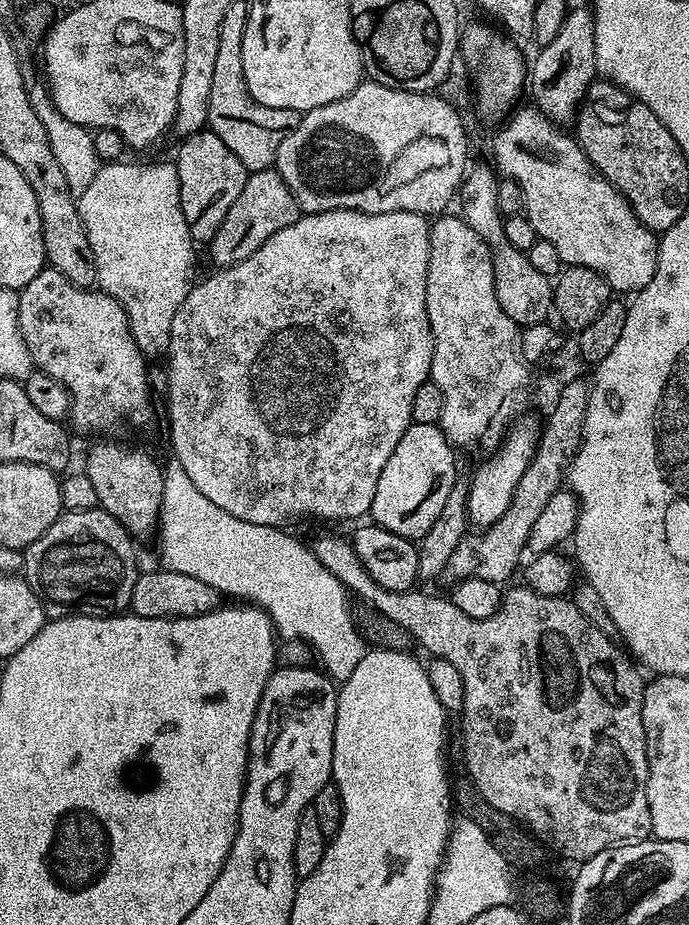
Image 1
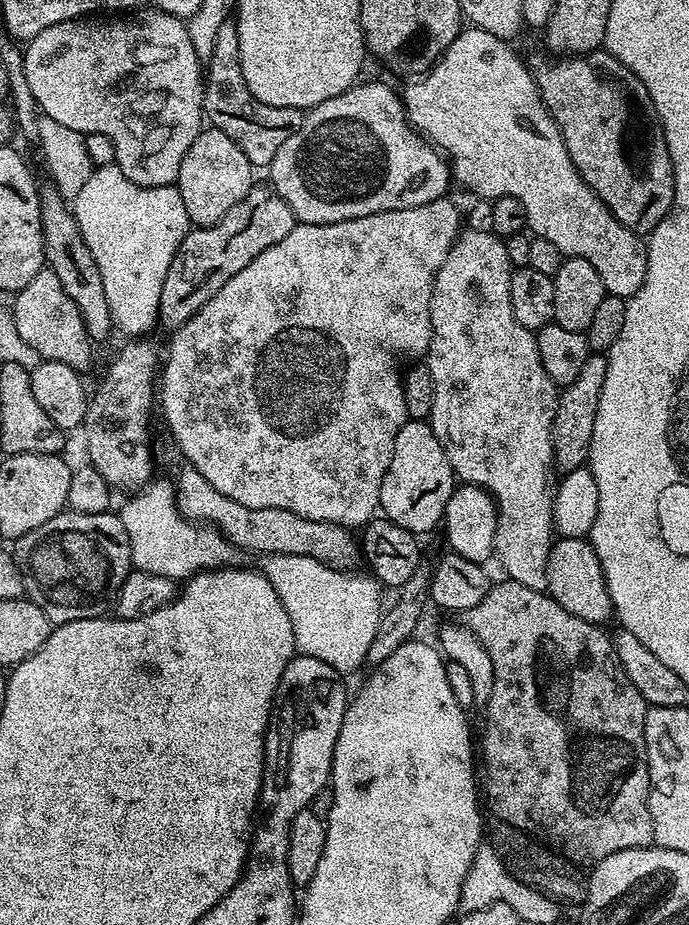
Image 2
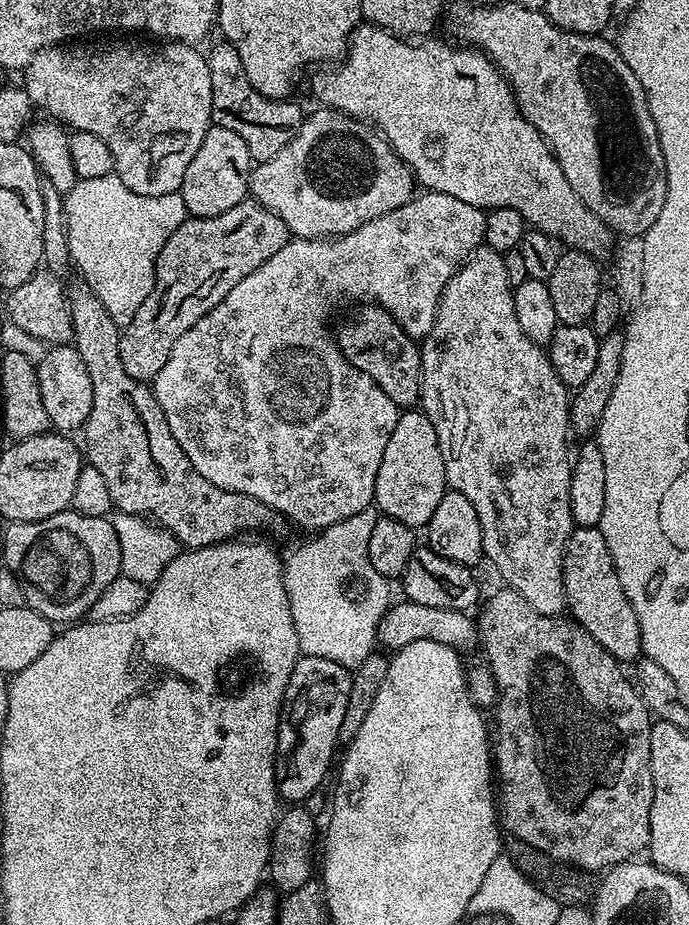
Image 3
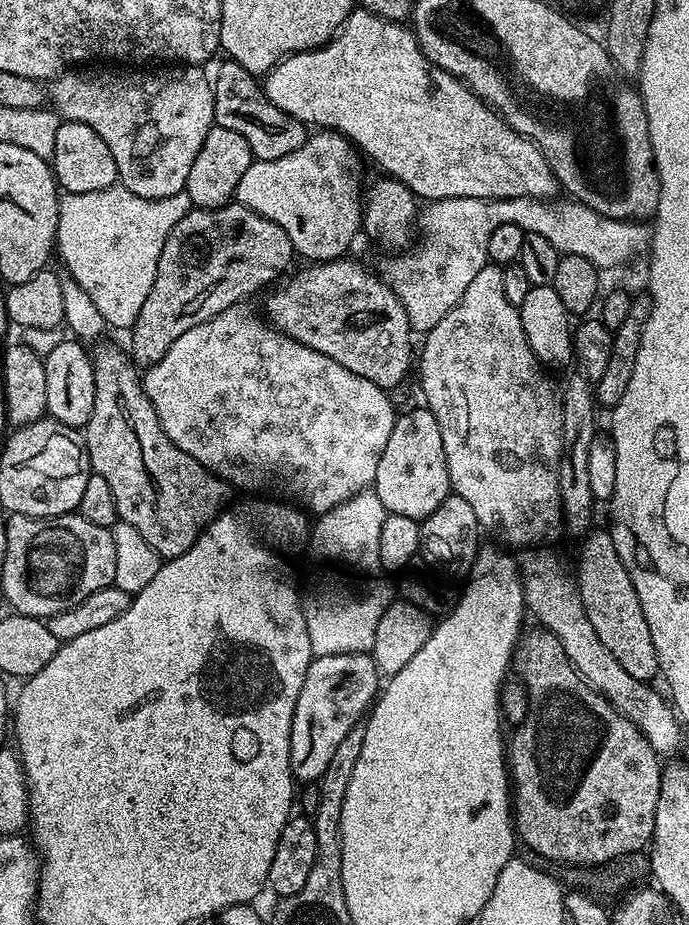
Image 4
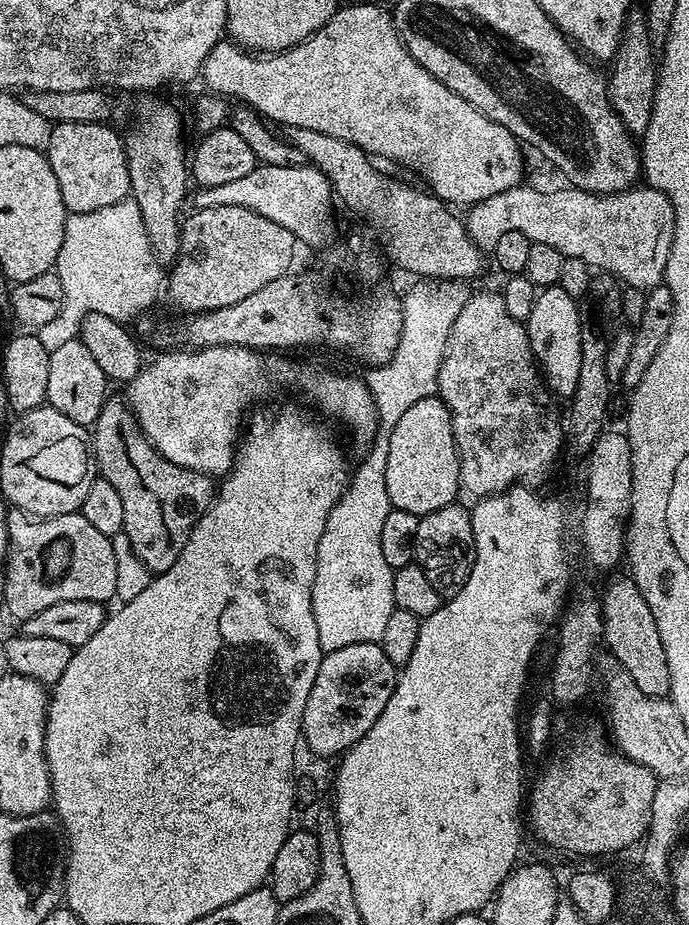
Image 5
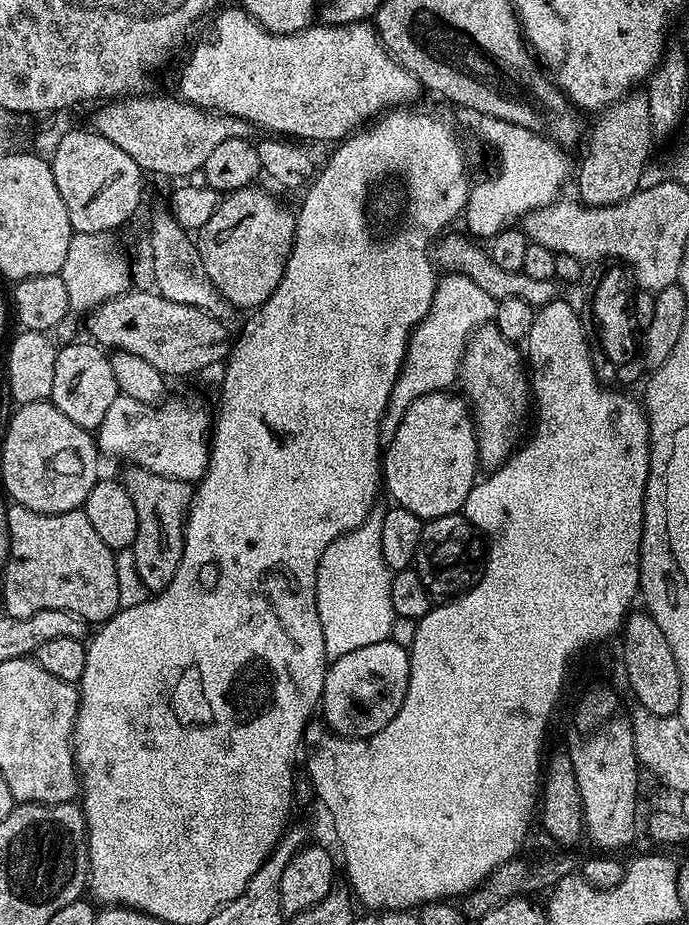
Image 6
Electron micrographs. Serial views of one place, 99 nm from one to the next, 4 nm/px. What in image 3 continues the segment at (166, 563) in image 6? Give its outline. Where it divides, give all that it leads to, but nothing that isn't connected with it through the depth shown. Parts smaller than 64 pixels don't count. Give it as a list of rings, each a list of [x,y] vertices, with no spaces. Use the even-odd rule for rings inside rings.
[[[80,282],[73,288],[71,285],[66,295],[72,319],[71,343],[78,354],[82,354],[82,363],[90,373],[90,386],[94,386],[94,406],[90,406],[90,418],[82,429],[83,447],[86,449],[87,463],[98,470],[98,474],[102,474],[106,487],[110,490],[113,509],[116,512],[143,516],[163,526],[188,550],[208,548],[212,544],[222,544],[245,534],[256,534],[259,533],[256,532],[259,528],[269,528],[272,532],[282,531],[286,525],[285,517],[273,508],[268,508],[266,502],[258,502],[258,498],[250,498],[246,494],[222,490],[222,486],[206,482],[206,478],[194,470],[190,458],[186,458],[182,446],[178,446],[178,438],[170,434],[170,422],[166,422],[166,414],[162,414],[162,406],[158,406],[151,387],[145,381],[135,380],[126,374],[120,349],[121,325],[114,322],[110,310],[106,310],[106,306],[92,293],[87,283]]]

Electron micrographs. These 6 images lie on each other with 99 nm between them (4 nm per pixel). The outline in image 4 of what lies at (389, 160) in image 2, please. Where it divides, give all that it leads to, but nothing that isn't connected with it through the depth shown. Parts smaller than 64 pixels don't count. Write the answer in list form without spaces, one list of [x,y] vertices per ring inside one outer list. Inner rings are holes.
[[[316,130],[298,150],[273,160],[253,159],[251,166],[242,174],[242,182],[236,187],[235,203],[254,210],[262,218],[282,226],[292,243],[297,257],[305,256],[308,262],[338,260],[352,244],[352,239],[362,232],[362,184],[360,188],[360,160],[362,156],[352,141],[339,132]]]

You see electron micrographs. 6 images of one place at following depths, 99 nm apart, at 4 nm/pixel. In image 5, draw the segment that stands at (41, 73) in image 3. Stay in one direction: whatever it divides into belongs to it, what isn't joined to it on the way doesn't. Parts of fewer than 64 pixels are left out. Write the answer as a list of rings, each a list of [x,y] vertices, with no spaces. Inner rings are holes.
[[[148,94],[136,108],[136,117],[132,120],[132,129],[128,136],[123,137],[124,153],[128,159],[130,170],[130,196],[142,210],[144,225],[148,231],[148,237],[152,243],[154,254],[161,262],[161,265],[171,266],[176,263],[176,256],[180,252],[180,229],[181,221],[176,221],[176,215],[180,212],[180,203],[188,192],[190,185],[190,172],[186,167],[186,152],[184,156],[184,124],[180,121],[180,112],[168,100],[159,100],[159,95]]]

